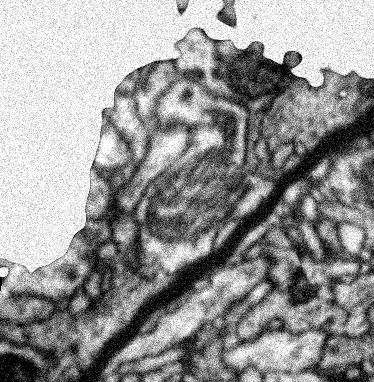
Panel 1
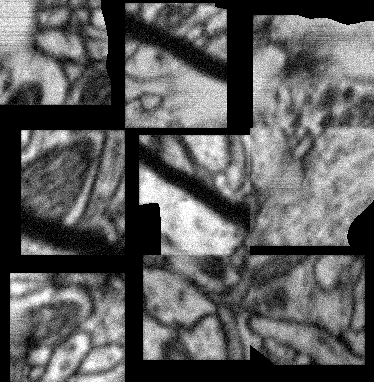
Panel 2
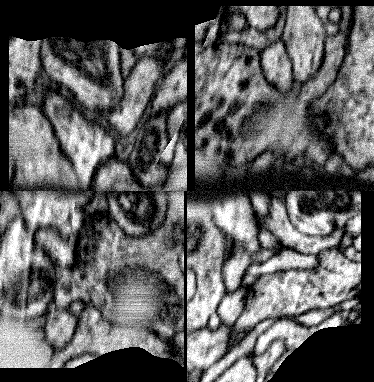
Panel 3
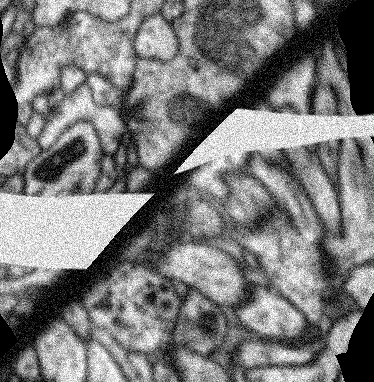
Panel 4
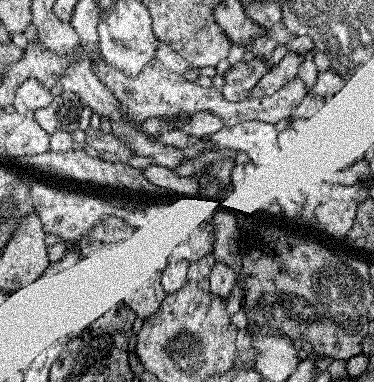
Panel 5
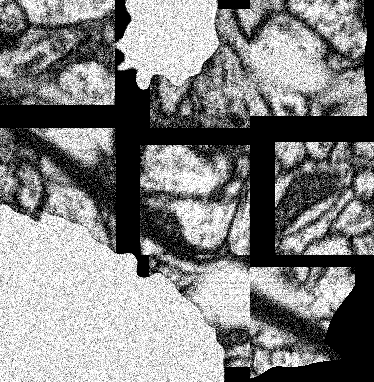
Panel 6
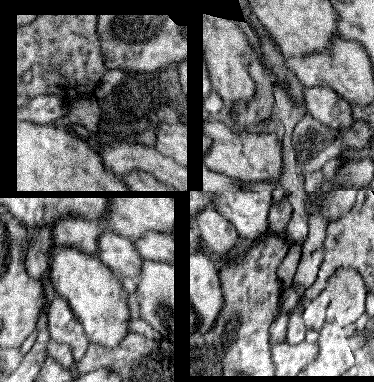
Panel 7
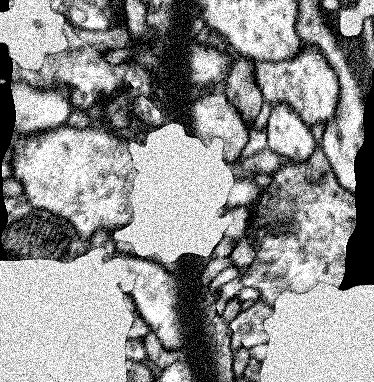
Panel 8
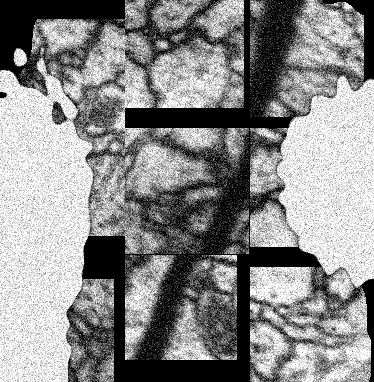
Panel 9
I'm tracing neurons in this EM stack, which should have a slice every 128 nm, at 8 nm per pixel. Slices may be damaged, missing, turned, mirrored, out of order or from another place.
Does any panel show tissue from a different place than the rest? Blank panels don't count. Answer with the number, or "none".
5

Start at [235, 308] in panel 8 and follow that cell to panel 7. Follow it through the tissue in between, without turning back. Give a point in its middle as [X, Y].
[296, 332]

